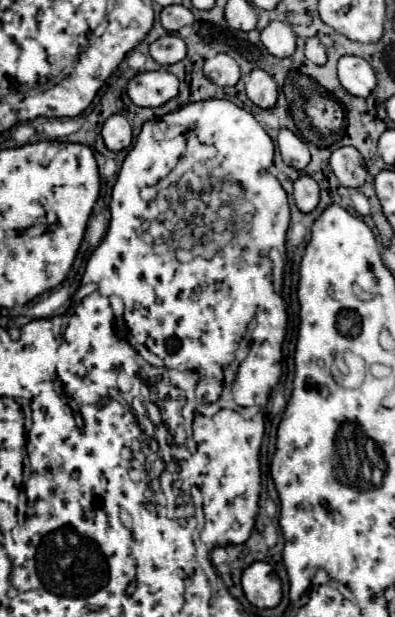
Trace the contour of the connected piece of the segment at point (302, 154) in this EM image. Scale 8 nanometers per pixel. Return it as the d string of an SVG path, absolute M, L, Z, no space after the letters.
M281 128L279 138L277 138L277 146L281 150L281 156L283 156L285 164L289 164L297 170L303 170L309 164L307 144L301 138L297 138L289 128Z

